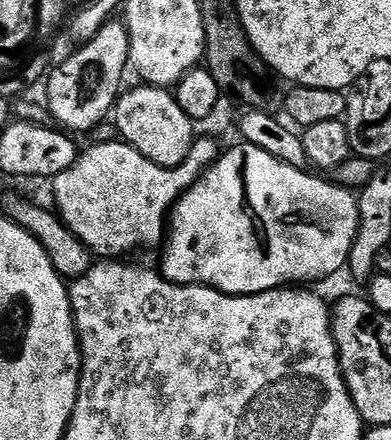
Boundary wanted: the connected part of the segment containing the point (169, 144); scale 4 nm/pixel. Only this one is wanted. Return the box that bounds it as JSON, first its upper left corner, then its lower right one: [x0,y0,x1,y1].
[115,86,195,168]

